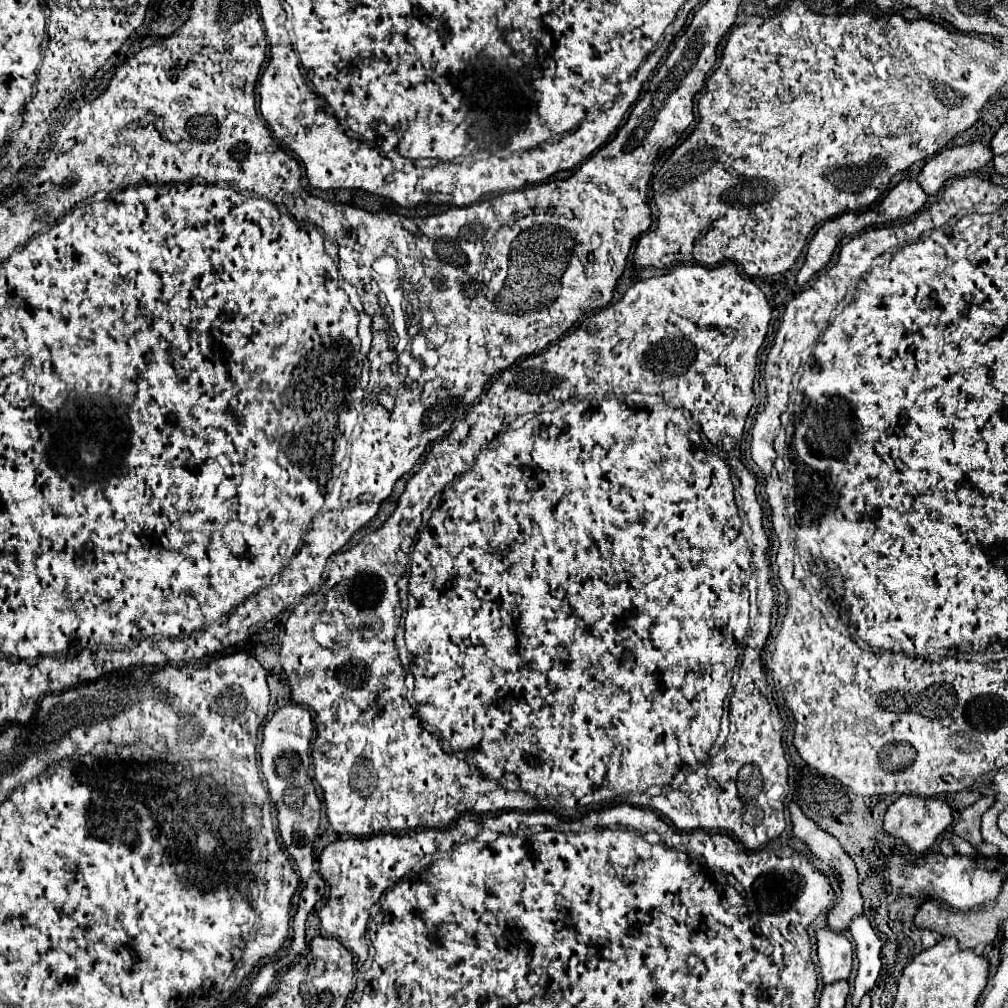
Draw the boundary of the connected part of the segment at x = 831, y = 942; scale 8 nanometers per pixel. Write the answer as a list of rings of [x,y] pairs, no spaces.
[[[822,928],[816,932],[818,966],[824,984],[848,980],[852,972],[852,944],[846,936]]]

